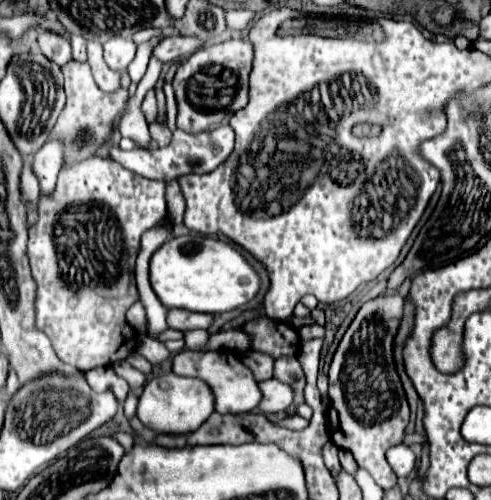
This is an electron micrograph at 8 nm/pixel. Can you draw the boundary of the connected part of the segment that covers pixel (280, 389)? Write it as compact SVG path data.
M271 378L259 382L259 390L263 392L263 400L259 402L259 410L263 414L275 414L283 412L293 402L293 390L291 386Z

